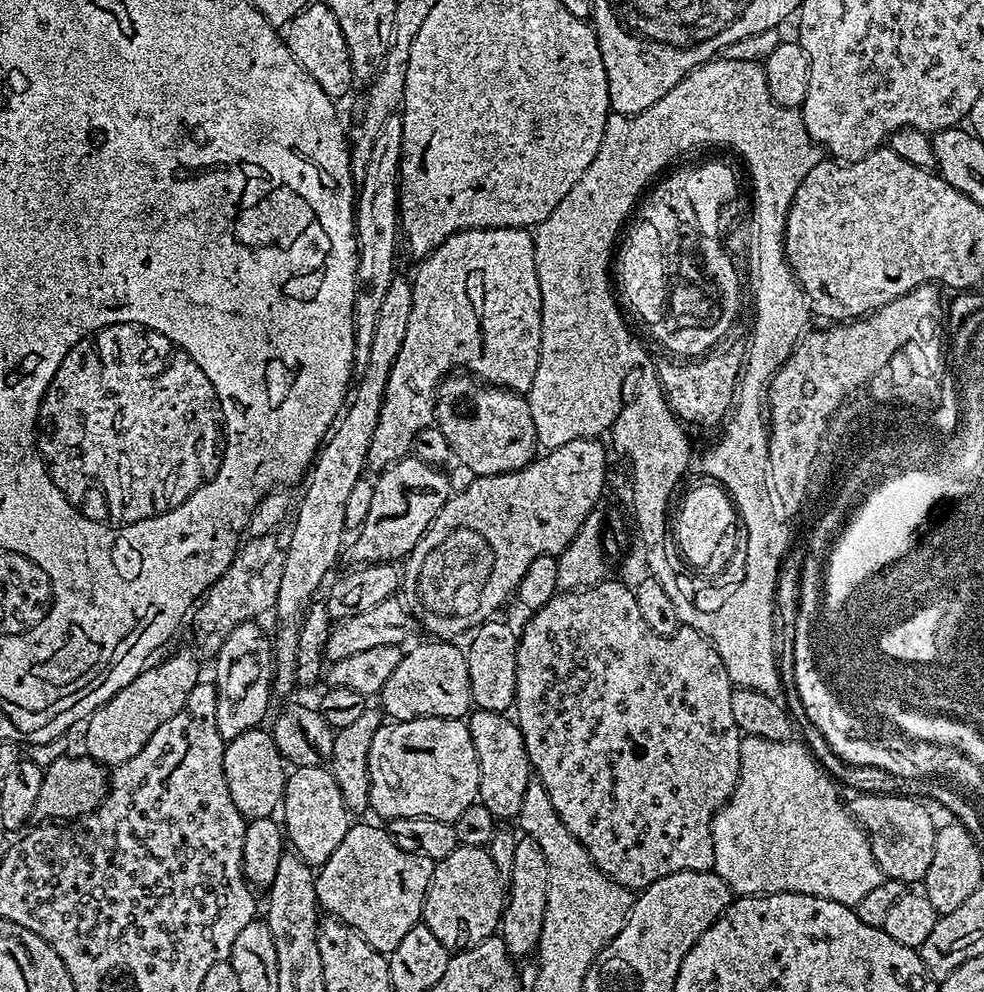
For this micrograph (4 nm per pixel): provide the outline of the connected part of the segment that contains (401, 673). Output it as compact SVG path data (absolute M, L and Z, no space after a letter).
M432 642L436 644L420 644L417 648L405 651L401 655L398 666L392 669L390 678L386 678L386 686L382 686L378 693L379 707L385 713L389 712L393 721L417 720L423 716L441 716L447 720L464 718L469 715L473 707L472 691L470 690L470 670L468 658L463 651L460 652L452 644L440 644L444 642Z

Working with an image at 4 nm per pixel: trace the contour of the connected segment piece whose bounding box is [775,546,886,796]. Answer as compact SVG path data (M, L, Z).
M791 547L780 566L779 578L776 588L776 618L778 621L778 655L777 662L780 669L780 681L782 685L784 697L784 705L793 718L793 723L802 730L803 743L807 744L813 756L823 765L828 774L834 777L843 787L844 785L854 788L856 792L862 793L865 796L883 796L886 788L884 788L884 776L886 776L885 769L874 766L873 764L865 765L850 765L847 761L841 759L839 755L833 752L832 747L826 742L825 736L817 726L806 714L805 707L802 705L802 698L798 692L796 682L796 638L797 638L797 618L802 611L800 605L800 596L802 590L800 582L802 580L802 572L806 564L805 552L797 548Z

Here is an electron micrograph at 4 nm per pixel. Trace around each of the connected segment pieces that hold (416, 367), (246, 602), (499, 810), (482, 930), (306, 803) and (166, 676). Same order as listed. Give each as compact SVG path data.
M466 228L440 243L419 264L421 266L412 280L414 303L406 339L392 367L382 414L378 418L378 430L374 430L374 442L370 442L369 469L391 468L413 451L420 432L433 427L440 383L452 371L462 369L489 385L526 394L532 388L534 374L538 370L543 314L540 309L536 246L529 229Z
M277 530L264 537L252 536L241 543L230 566L212 583L206 595L195 605L192 624L196 627L195 647L201 653L215 657L224 647L226 638L238 626L255 621L263 612L271 613L276 606L278 586L282 586L282 570L290 550L292 533Z
M483 710L473 711L466 723L472 735L474 750L478 754L479 803L484 804L486 810L490 810L490 814L501 821L511 821L508 820L511 816L512 819L519 817L522 798L526 798L526 786L534 778L534 769L528 763L528 751L520 733L520 725L503 712Z
M457 846L446 858L435 861L422 923L434 930L434 938L455 954L478 946L501 927L506 892L487 848Z
M327 767L296 768L287 777L282 801L283 831L289 845L307 864L322 866L338 850L338 842L346 838L350 827L350 813L342 798L342 790Z
M176 652L165 664L153 663L145 667L125 688L118 690L114 698L93 712L86 721L88 729L84 732L83 751L105 766L115 766L134 758L134 754L150 742L154 730L182 710L186 698L190 698L190 692L200 683L200 664L196 661L197 653L192 652Z

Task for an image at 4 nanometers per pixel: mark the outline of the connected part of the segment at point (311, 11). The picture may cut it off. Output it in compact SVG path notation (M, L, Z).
M310 2L286 26L288 49L294 58L326 90L326 94L333 98L341 98L354 85L352 75L352 59L350 50L346 46L346 38L342 34L342 26L338 26L338 18L334 18L334 10L326 2Z

